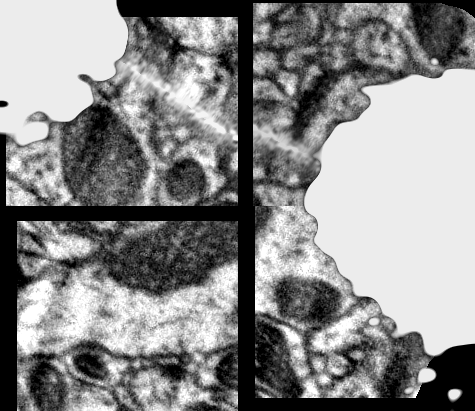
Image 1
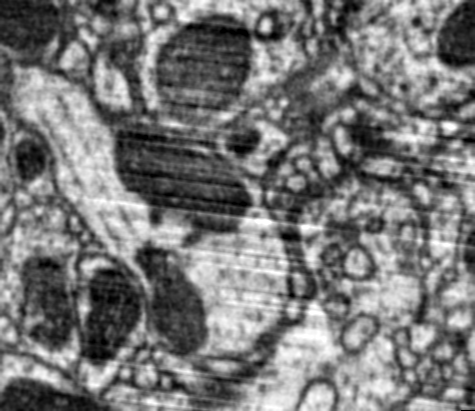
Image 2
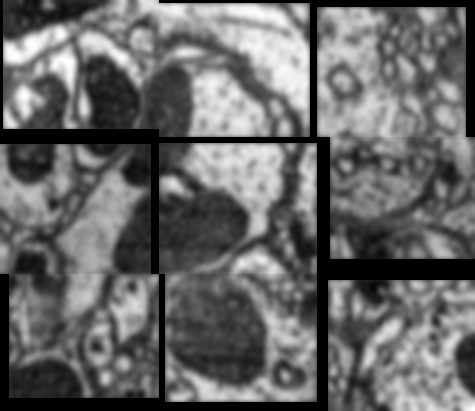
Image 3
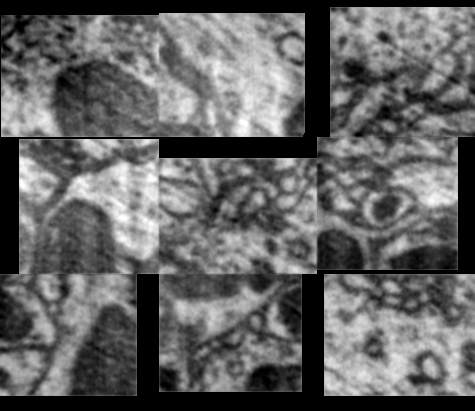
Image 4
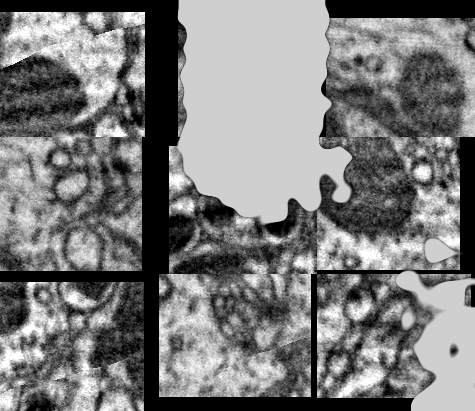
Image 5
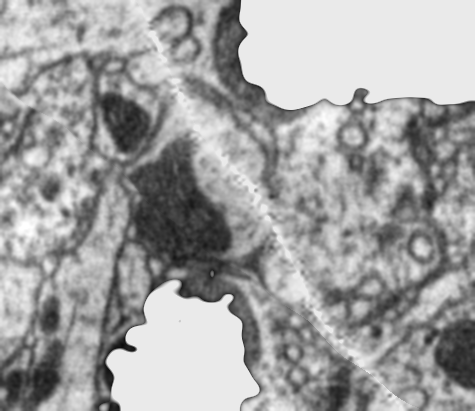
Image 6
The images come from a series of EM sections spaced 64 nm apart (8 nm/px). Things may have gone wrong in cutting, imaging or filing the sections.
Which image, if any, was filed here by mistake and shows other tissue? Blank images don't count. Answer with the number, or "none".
none

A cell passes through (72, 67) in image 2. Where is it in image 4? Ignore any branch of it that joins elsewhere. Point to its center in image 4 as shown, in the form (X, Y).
(382, 207)

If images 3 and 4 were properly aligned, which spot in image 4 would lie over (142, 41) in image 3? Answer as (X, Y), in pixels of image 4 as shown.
(53, 288)

